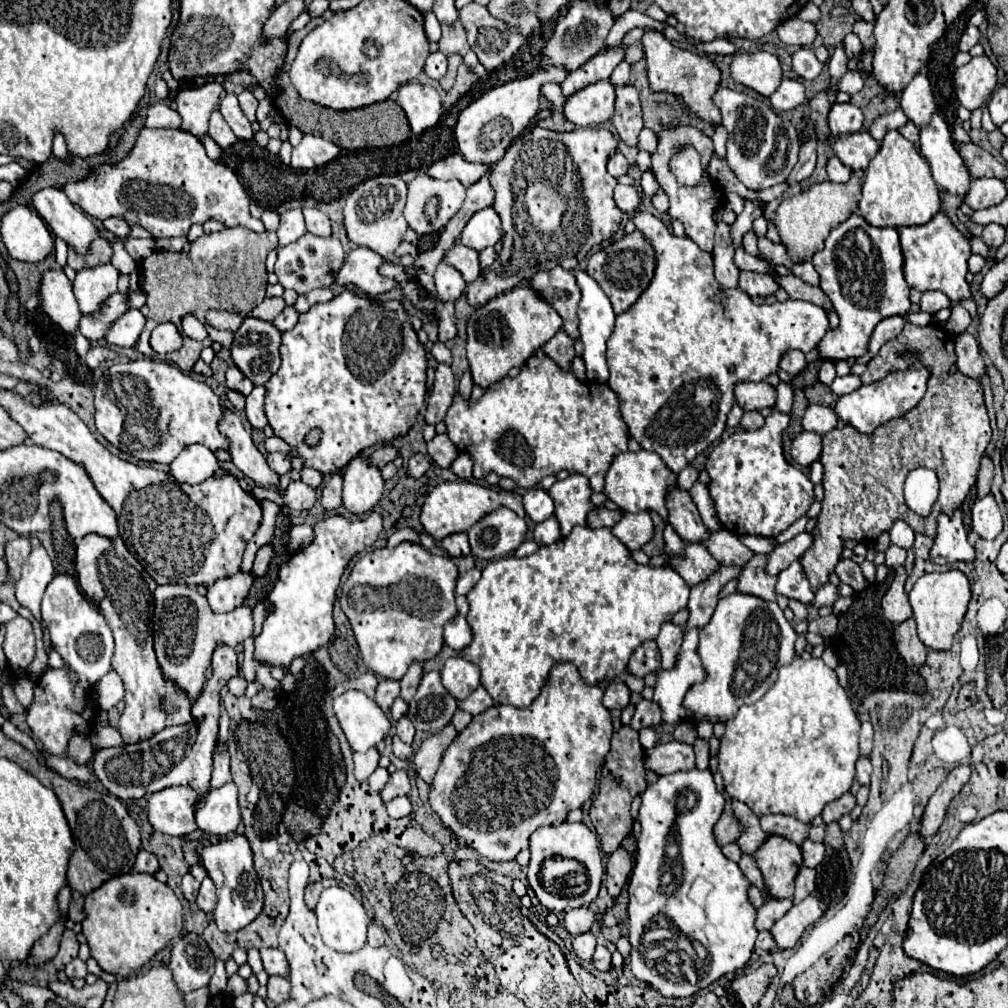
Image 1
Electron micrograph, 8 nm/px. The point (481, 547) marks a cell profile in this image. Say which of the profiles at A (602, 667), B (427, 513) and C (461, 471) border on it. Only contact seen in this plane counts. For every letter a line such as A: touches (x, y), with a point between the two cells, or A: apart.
A: touches (501, 556)
B: touches (493, 510)
C: apart

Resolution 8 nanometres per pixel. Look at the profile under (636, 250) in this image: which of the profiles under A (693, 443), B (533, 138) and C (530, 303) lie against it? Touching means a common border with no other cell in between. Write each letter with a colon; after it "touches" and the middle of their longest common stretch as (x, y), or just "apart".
A: touches (653, 274)
B: touches (598, 247)
C: apart

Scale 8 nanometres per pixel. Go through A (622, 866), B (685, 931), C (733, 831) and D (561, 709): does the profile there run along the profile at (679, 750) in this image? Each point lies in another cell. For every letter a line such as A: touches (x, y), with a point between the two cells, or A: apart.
A: apart
B: touches (677, 770)
C: apart
D: apart

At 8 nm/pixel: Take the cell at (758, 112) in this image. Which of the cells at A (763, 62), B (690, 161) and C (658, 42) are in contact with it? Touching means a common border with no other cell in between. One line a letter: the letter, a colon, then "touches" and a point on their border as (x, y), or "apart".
A: touches (755, 94)
B: apart
C: touches (716, 105)

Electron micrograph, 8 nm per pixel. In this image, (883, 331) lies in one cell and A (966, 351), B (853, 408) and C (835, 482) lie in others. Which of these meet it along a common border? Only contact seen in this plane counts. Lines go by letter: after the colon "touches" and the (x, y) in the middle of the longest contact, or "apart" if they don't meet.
A: apart
B: apart
C: touches (886, 342)

